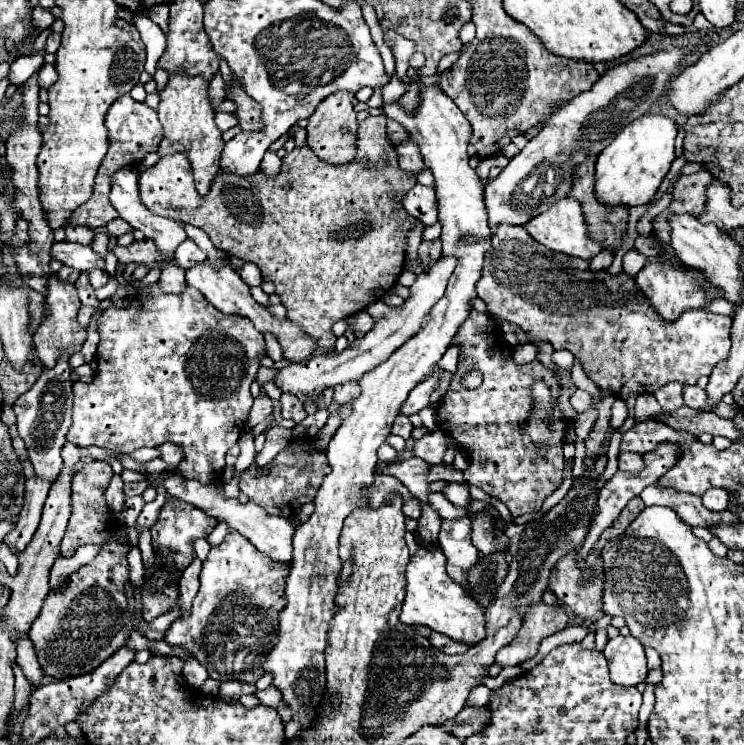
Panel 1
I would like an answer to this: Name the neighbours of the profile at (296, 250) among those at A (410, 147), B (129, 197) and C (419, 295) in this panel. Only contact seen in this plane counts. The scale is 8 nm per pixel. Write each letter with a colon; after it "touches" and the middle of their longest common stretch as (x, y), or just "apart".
A: touches (399, 164)
B: touches (150, 209)
C: touches (372, 303)

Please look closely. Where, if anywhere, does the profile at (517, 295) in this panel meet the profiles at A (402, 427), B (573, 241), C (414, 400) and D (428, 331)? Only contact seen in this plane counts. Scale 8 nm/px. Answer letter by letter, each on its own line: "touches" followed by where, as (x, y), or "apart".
A: apart
B: touches (535, 239)
C: apart
D: touches (483, 264)

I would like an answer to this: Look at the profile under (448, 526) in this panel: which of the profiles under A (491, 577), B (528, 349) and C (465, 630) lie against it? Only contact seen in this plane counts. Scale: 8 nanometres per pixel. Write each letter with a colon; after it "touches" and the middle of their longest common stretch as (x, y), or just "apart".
A: touches (469, 569)
B: apart
C: touches (447, 570)

